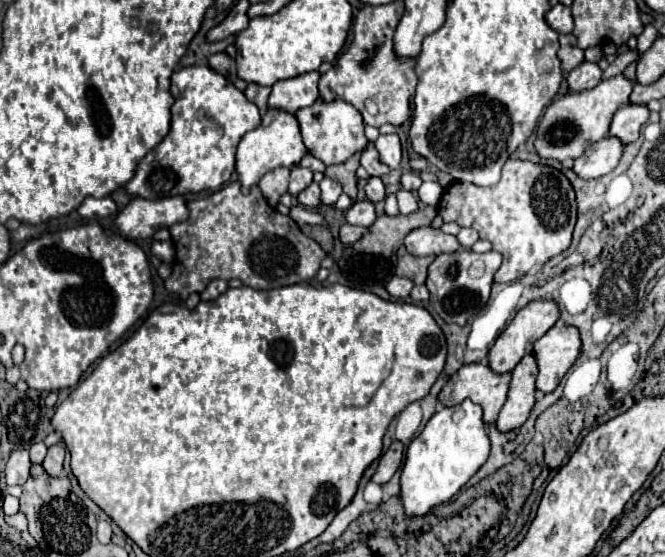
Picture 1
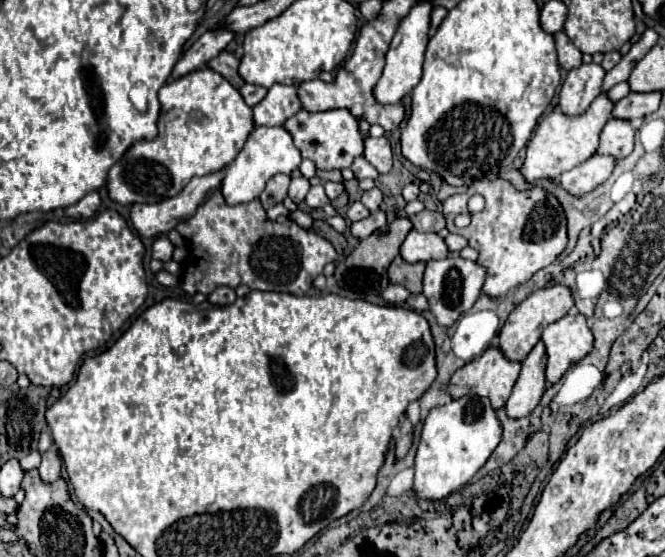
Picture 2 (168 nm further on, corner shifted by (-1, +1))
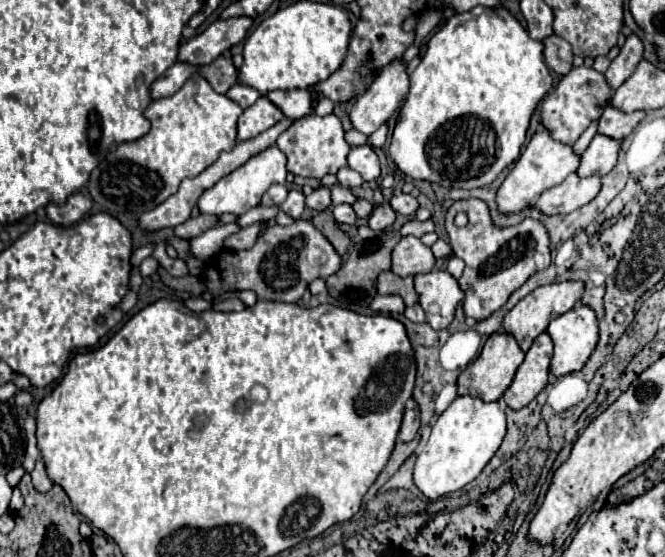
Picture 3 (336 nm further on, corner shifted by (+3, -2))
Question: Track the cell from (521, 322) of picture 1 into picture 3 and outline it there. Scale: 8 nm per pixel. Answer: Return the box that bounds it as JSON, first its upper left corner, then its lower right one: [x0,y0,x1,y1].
[503,281,585,351]

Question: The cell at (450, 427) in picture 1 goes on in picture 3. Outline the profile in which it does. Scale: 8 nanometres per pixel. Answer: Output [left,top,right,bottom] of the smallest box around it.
[415,397,505,501]

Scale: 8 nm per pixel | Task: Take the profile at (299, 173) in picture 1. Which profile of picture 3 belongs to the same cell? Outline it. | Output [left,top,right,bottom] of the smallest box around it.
[279,189,305,219]

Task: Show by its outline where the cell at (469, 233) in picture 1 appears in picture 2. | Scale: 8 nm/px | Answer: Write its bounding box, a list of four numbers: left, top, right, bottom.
[445,234,467,252]

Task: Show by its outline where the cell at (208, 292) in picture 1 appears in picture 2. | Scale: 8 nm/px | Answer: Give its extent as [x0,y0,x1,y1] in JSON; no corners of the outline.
[209,286,235,306]

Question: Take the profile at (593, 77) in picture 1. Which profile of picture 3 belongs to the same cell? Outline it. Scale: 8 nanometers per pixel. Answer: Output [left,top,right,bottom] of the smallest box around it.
[541,67,609,143]

